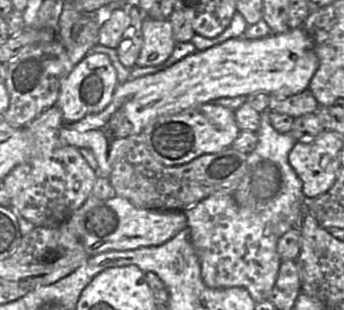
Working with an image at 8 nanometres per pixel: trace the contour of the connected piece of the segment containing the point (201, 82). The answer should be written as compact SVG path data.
M302 27L281 34L271 34L261 39L231 38L206 50L197 50L162 71L119 83L106 108L98 113L88 114L79 121L64 123L60 129L60 139L67 145L90 149L98 162L99 175L109 178L121 149L132 137L140 135L156 117L177 114L219 98L259 93L270 96L293 96L309 88L309 83L318 67L319 59L313 41Z

